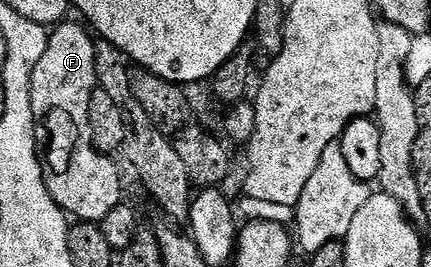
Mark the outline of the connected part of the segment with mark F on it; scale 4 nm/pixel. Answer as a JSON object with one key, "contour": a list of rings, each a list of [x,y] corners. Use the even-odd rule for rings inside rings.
{"contour":[[[63,21],[49,32],[44,57],[32,75],[32,109],[44,135],[44,163],[48,168],[51,195],[68,216],[98,223],[123,202],[122,175],[109,154],[94,145],[88,117],[92,93],[99,86],[96,69],[97,45],[85,22]]]}

